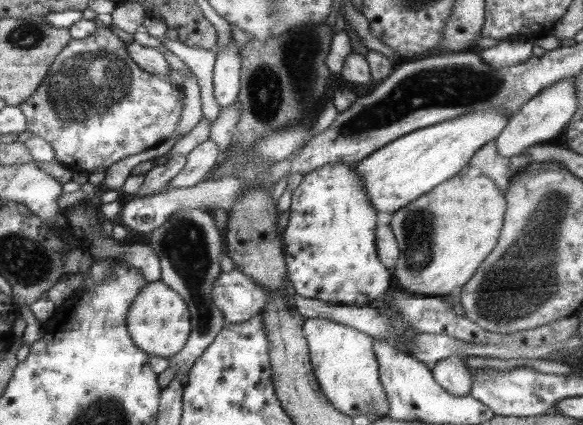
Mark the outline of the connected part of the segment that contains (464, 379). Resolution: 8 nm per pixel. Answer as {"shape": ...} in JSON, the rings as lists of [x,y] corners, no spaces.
{"shape":[[[457,352],[441,358],[436,366],[430,370],[437,384],[449,392],[451,396],[465,396],[472,387],[471,370],[463,365],[467,354]]]}

